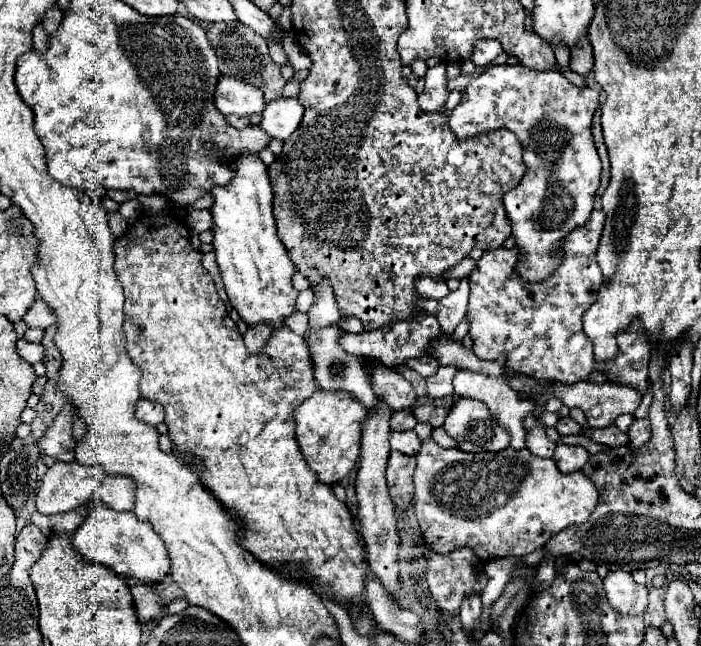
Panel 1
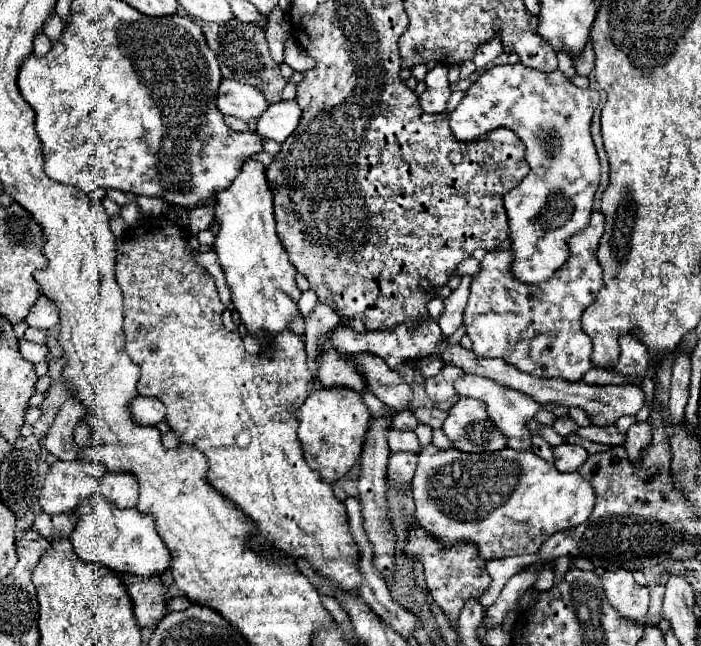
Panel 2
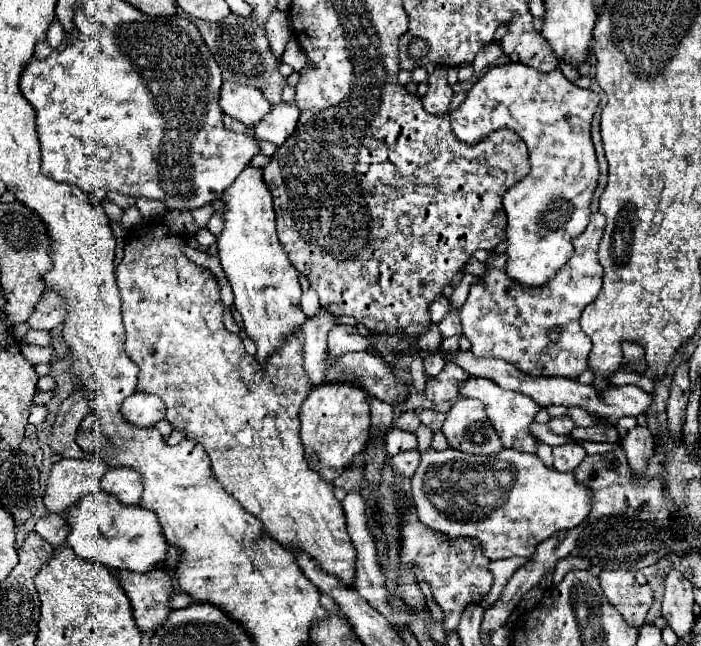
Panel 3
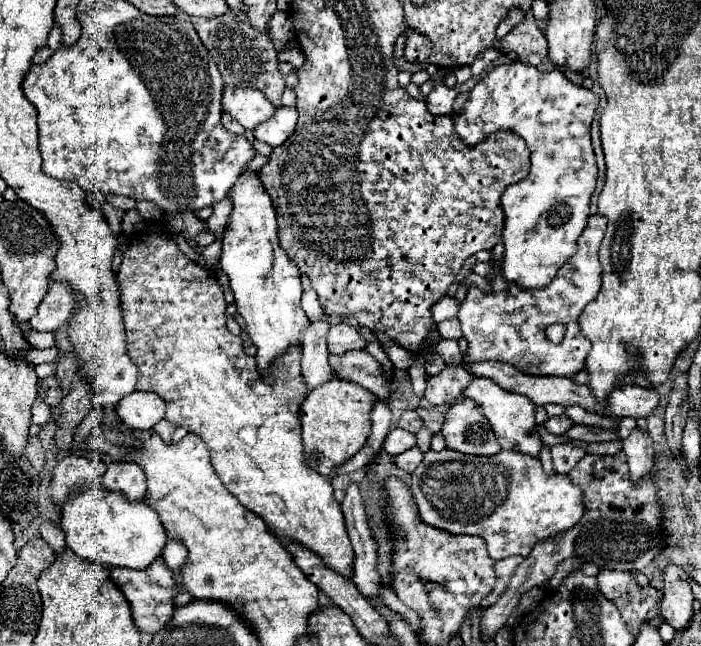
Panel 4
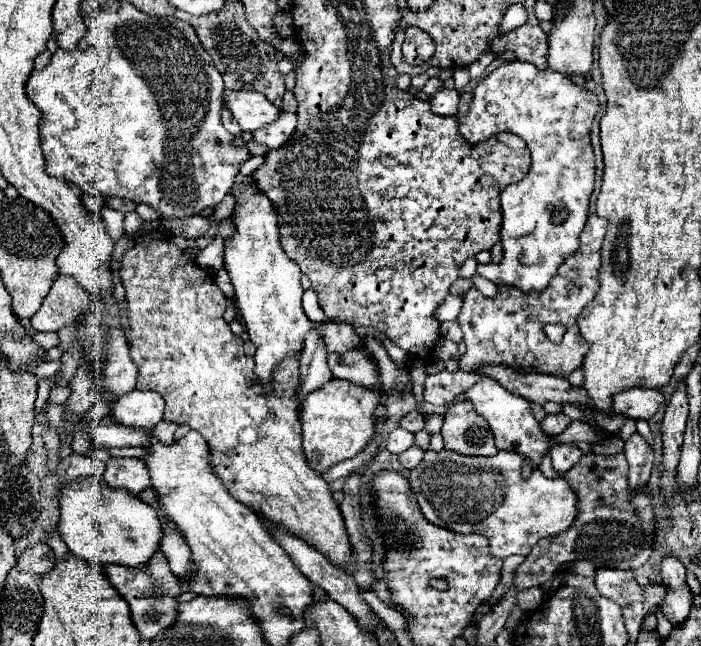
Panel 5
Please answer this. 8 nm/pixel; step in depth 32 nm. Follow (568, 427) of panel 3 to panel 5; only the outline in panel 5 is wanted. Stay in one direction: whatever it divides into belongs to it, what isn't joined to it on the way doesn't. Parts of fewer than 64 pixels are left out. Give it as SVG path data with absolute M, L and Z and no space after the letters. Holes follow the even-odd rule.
M554 414L554 416L546 416L542 422L542 430L550 436L558 436L560 432L566 430L566 426L570 424L570 418L564 414Z

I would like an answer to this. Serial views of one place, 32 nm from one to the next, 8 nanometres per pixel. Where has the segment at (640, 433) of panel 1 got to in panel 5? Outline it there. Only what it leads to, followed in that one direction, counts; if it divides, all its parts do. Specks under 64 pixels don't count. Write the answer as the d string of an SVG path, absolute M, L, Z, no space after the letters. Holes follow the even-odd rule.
M634 432L626 442L624 442L624 454L630 466L630 488L640 488L644 482L650 480L650 472L654 466L654 450L650 442Z

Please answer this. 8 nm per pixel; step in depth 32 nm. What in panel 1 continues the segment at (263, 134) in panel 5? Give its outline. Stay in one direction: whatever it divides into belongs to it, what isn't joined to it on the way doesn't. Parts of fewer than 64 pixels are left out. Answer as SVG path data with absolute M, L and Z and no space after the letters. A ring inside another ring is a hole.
M276 98L266 104L260 128L276 140L286 140L302 122L304 106L298 98Z

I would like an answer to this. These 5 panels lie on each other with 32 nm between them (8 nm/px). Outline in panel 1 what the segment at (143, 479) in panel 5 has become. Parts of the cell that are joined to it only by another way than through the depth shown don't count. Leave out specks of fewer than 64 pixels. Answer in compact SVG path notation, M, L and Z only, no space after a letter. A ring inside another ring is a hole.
M106 476L102 480L102 486L98 488L96 496L102 500L104 506L116 510L116 512L128 512L132 510L132 500L136 496L136 484L128 480L126 476Z

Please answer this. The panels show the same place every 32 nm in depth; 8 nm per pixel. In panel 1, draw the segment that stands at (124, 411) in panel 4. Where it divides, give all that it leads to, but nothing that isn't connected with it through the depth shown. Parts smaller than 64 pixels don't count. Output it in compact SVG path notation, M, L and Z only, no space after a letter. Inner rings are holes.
M140 400L140 404L136 406L136 418L146 422L148 426L158 426L164 422L164 408L156 402L150 400Z

